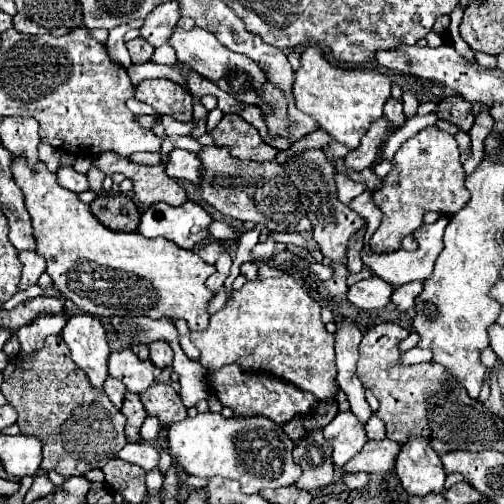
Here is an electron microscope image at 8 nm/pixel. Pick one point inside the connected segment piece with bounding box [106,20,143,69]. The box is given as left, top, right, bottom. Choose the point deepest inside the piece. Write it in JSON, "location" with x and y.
{"location":[116,48]}

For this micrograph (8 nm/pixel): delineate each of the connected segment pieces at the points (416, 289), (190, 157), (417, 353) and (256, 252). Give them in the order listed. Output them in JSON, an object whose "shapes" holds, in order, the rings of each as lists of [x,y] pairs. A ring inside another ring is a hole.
{"shapes":[[[[415,282],[415,284],[405,284],[403,288],[395,288],[391,302],[399,308],[399,312],[407,312],[413,308],[413,302],[421,292],[421,286],[423,286],[421,282]]],[[[173,148],[165,160],[165,172],[171,178],[185,178],[191,180],[193,184],[199,184],[201,174],[199,174],[199,160],[193,152]]],[[[411,348],[411,350],[403,352],[403,356],[401,356],[401,364],[405,364],[405,366],[413,366],[413,364],[419,364],[419,362],[429,362],[429,360],[431,360],[431,352],[421,350],[421,348]]],[[[265,240],[265,242],[259,242],[259,244],[251,250],[251,256],[253,256],[255,262],[259,262],[259,260],[267,260],[267,258],[271,258],[273,252],[275,252],[275,242]]]]}

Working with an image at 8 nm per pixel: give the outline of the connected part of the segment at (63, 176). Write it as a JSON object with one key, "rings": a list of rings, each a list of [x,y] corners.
{"rings":[[[59,166],[57,168],[57,178],[59,178],[59,184],[63,188],[77,194],[89,189],[86,175],[77,172],[73,166]]]}

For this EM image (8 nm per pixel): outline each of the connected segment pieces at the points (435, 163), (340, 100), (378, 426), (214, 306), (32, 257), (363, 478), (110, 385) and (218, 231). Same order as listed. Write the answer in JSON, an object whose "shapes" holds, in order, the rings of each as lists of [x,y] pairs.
{"shapes":[[[[433,126],[409,138],[393,156],[393,168],[383,178],[383,188],[373,192],[373,200],[383,210],[383,222],[369,242],[375,252],[401,248],[401,238],[423,224],[423,214],[427,210],[441,214],[455,214],[461,210],[469,200],[469,192],[465,188],[465,172],[459,162],[457,140]]],[[[307,48],[301,54],[301,68],[293,84],[295,104],[309,114],[321,130],[333,140],[355,150],[373,122],[383,116],[383,106],[391,98],[391,82],[387,74],[377,70],[341,70],[329,64],[319,48]]],[[[375,414],[365,424],[365,432],[367,432],[367,438],[369,440],[381,440],[381,438],[385,438],[385,428],[383,428],[381,420]]],[[[223,287],[208,303],[208,306],[207,306],[208,313],[210,315],[217,313],[224,307],[226,301],[227,301],[227,295]]],[[[23,250],[19,252],[19,258],[23,262],[23,272],[21,272],[21,282],[19,282],[19,290],[25,290],[27,286],[35,284],[37,278],[45,272],[45,260],[43,256],[39,256],[33,250]]],[[[363,472],[347,474],[347,476],[343,476],[343,480],[349,486],[349,490],[363,490],[369,484],[369,474],[363,474]]],[[[107,378],[105,380],[105,394],[111,398],[111,402],[115,404],[117,410],[123,408],[123,398],[125,398],[125,388],[121,384],[121,380],[115,380],[115,378]]],[[[214,221],[209,226],[209,234],[219,240],[228,240],[240,237],[231,226],[224,222]]]]}

